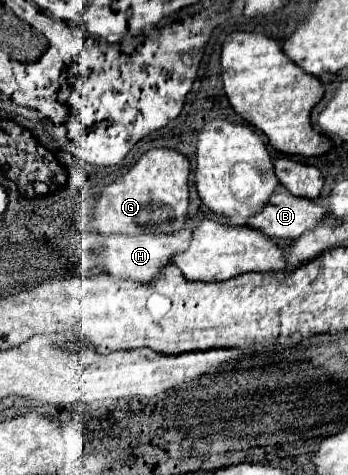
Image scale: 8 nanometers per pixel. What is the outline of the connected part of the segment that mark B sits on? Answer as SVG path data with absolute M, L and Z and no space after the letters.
M278 190L266 206L246 220L246 224L270 238L296 238L312 228L312 224L318 224L320 216L324 216L324 208L314 200Z

